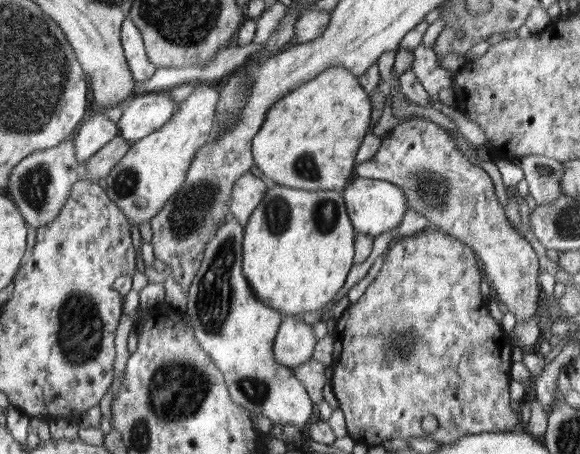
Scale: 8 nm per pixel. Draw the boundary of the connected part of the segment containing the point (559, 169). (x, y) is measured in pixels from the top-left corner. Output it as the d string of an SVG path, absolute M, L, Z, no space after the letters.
M525 156L517 159L524 172L524 179L529 184L529 194L537 206L551 205L563 194L563 163L547 156Z

